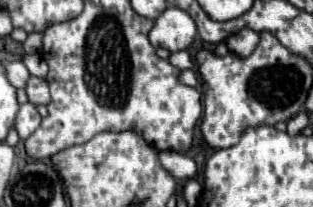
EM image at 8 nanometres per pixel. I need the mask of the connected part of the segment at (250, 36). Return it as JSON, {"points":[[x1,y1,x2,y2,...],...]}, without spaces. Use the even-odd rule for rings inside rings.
{"points":[[242,29,236,35,228,37,226,45,228,45,230,53,234,53,238,57,248,57,256,49,258,41,260,41,260,33,258,31,254,31,254,29]]}

